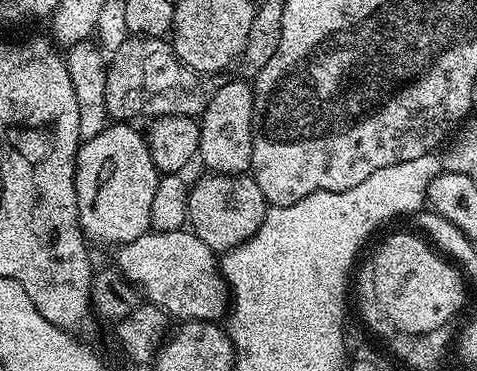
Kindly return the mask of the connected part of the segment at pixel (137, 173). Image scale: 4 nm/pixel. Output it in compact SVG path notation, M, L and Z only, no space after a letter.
M112 122L109 125L109 128L102 129L97 136L92 136L89 140L87 137L76 152L76 197L78 198L80 228L85 237L93 245L119 246L134 242L134 238L143 236L149 231L152 225L151 207L161 173L150 154L145 133L141 129L139 132L138 129L132 128L136 126L128 122Z

